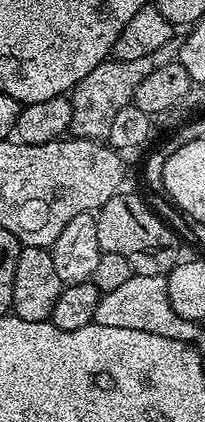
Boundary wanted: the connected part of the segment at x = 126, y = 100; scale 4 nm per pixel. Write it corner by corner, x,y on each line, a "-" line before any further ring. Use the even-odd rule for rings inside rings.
174,38
167,42
167,46
159,46
155,54
147,54
147,58
134,58
132,62
110,58
95,66
95,70
91,70
87,78
83,78
73,87
72,135
82,140
104,141
111,130
111,122
115,119
115,114
119,114
123,106
133,103
133,95
139,82
143,82
143,78
147,78
151,70
174,63
180,54
181,43
180,39

